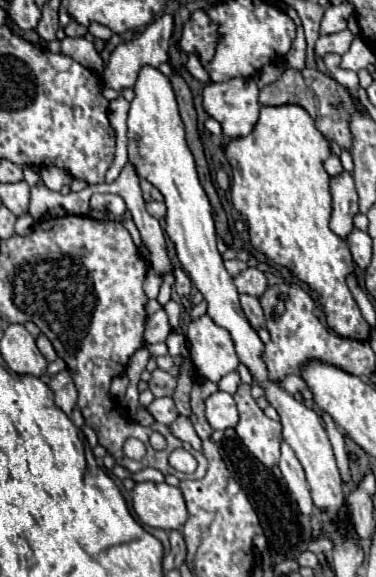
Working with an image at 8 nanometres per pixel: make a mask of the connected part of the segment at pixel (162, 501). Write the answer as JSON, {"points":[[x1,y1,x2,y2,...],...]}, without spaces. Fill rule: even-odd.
{"points":[[165,482,135,484,133,510,143,524,161,530,181,530,189,516,181,490]]}

